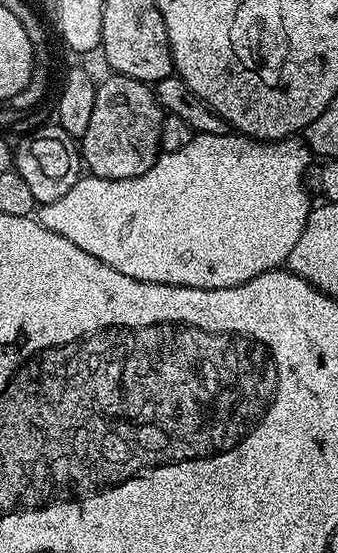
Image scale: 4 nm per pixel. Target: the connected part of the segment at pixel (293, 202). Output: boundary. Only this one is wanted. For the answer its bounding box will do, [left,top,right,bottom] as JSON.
[38,132,314,289]

